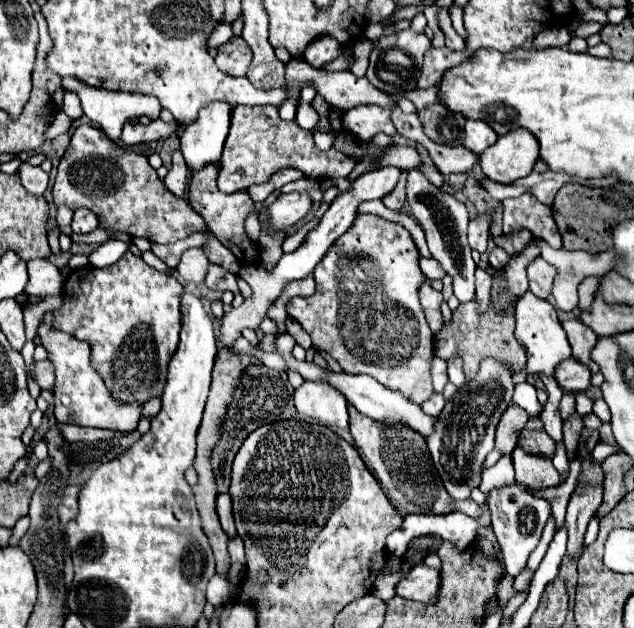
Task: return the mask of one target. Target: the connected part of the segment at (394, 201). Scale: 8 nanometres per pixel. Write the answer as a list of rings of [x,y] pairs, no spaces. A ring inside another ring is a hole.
[[[405,171],[401,173],[401,179],[399,179],[397,187],[391,191],[389,197],[383,199],[383,203],[385,203],[385,207],[389,207],[393,211],[401,211],[401,207],[405,203]]]

